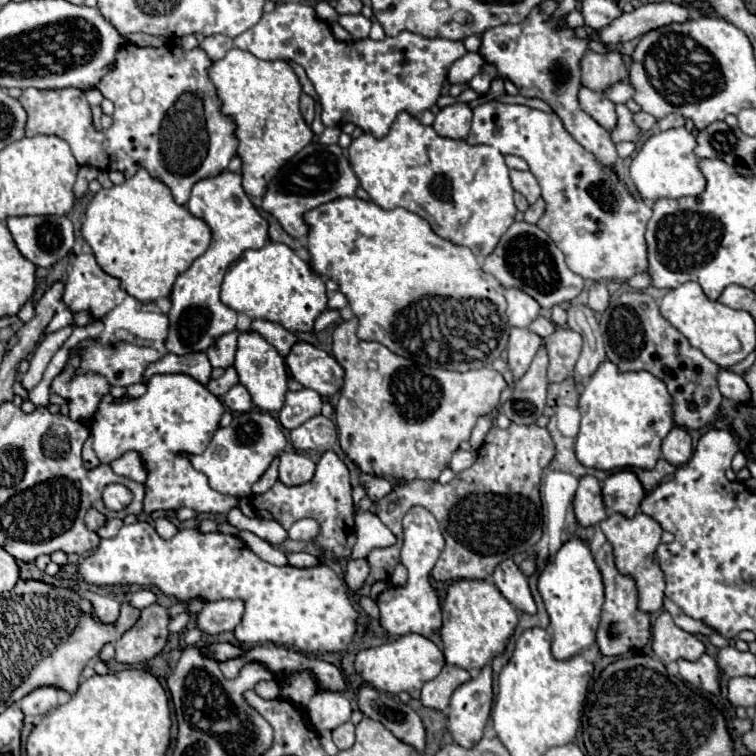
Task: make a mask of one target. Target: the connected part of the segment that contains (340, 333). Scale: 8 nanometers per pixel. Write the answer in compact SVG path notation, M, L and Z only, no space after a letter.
M358 320L340 322L334 330L334 358L344 368L344 386L336 404L336 424L342 452L358 464L366 474L380 474L386 480L406 484L410 480L438 480L440 472L448 468L452 454L462 440L470 440L470 432L478 416L488 414L498 402L506 380L494 368L480 368L476 372L452 372L430 366L408 364L408 358L394 354L380 342L360 340L356 336Z

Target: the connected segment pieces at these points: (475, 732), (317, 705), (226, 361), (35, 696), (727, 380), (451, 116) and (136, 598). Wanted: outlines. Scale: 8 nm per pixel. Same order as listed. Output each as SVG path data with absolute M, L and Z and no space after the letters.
M486 664L480 674L458 686L450 700L450 732L456 744L472 748L482 738L492 710L492 668Z
M320 688L308 702L308 714L316 730L332 730L350 720L352 706L340 692Z
M232 330L224 336L220 336L208 350L208 358L210 358L210 364L214 368L228 368L232 366L234 362L234 354L236 354L236 340L238 340L240 332L238 330Z
M42 686L32 690L28 696L24 696L18 706L22 708L24 714L36 716L36 714L46 714L54 706L58 706L58 688L56 686Z
M720 370L718 372L718 388L722 392L722 396L734 400L734 402L740 402L740 404L746 404L748 402L748 396L750 396L750 390L748 390L748 384L744 382L742 376L730 372L730 370Z
M454 102L436 114L434 130L446 138L466 138L472 122L472 110L464 102Z
M142 588L142 590L138 590L130 596L130 604L136 606L136 608L146 608L154 602L156 602L156 594L152 590L146 590L146 588Z

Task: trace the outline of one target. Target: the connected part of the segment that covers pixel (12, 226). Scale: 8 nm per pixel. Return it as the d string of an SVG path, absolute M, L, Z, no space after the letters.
M10 216L6 218L8 230L24 258L36 266L52 266L64 258L74 246L74 226L66 216Z

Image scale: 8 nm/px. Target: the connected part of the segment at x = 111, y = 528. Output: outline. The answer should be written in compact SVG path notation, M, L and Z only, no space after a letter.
M110 518L108 522L104 522L104 526L98 528L98 536L100 538L112 538L120 528L122 528L122 520L120 518Z

